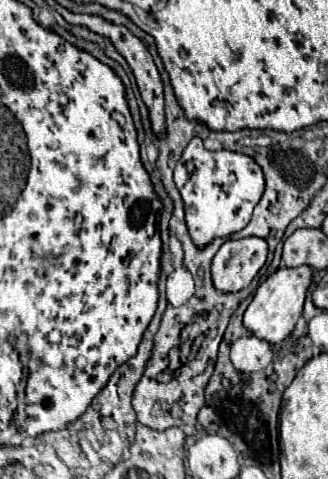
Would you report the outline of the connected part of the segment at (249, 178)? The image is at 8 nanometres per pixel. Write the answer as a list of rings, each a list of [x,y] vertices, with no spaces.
[[[198,137],[188,143],[178,159],[174,182],[184,202],[188,233],[196,247],[206,247],[216,237],[228,237],[236,231],[242,231],[252,217],[252,209],[264,193],[264,175],[254,159],[226,149],[208,151]]]

